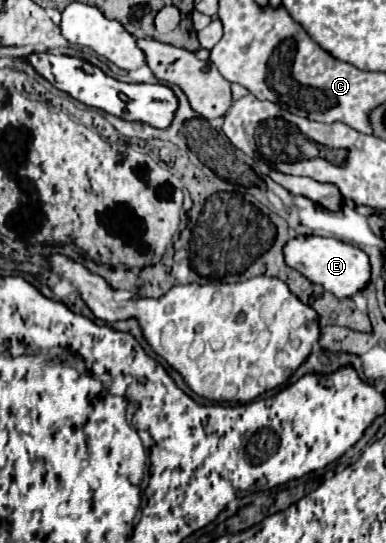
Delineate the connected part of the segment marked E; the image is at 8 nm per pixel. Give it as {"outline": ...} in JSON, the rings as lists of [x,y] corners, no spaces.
{"outline":[[[316,234],[290,238],[284,244],[284,260],[290,268],[298,270],[314,284],[324,286],[328,292],[332,292],[338,298],[354,296],[370,280],[370,262],[368,262],[366,252],[362,252],[360,248],[356,248],[352,244],[340,242],[336,238],[324,238],[324,236],[316,236]]]}

